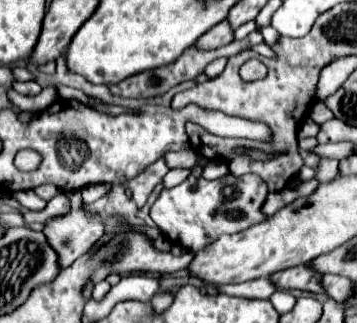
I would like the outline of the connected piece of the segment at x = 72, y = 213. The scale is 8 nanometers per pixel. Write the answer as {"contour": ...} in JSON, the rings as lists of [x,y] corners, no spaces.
{"contour":[[[64,191],[70,201],[66,215],[48,219],[44,235],[50,247],[58,253],[58,265],[66,269],[78,257],[82,257],[104,233],[104,223],[98,215],[84,211],[80,191]]]}

